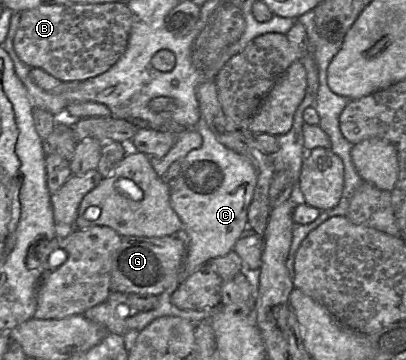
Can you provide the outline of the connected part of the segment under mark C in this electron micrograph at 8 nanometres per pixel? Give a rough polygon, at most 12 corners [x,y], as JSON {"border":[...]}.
{"border":[[200,117],[201,147],[169,183],[187,243],[179,283],[233,250],[256,186],[250,161]]}

